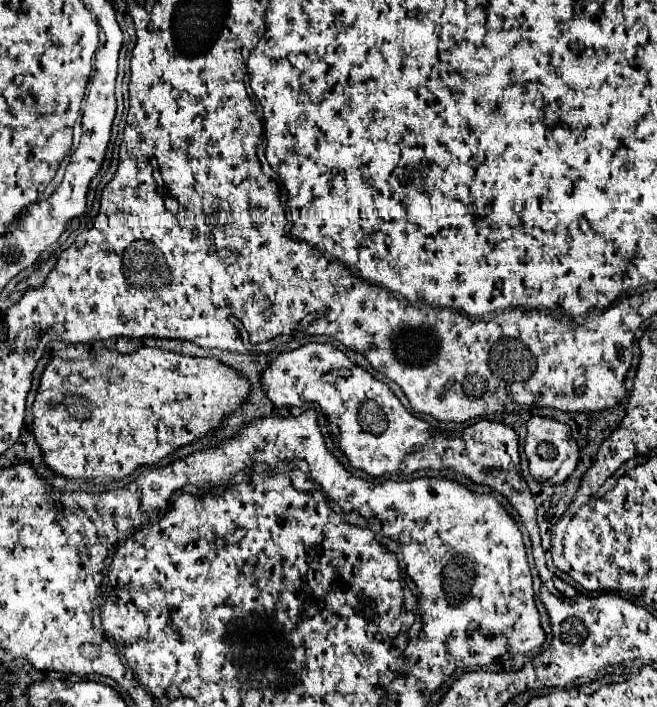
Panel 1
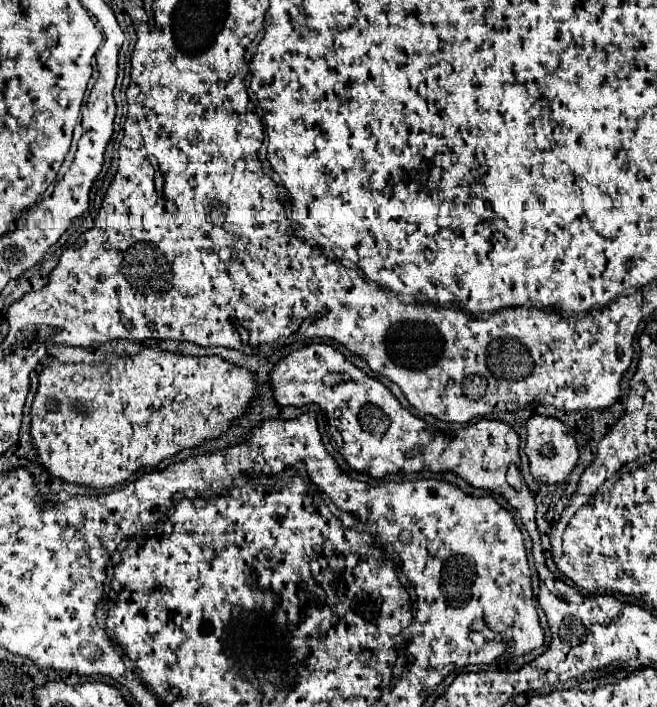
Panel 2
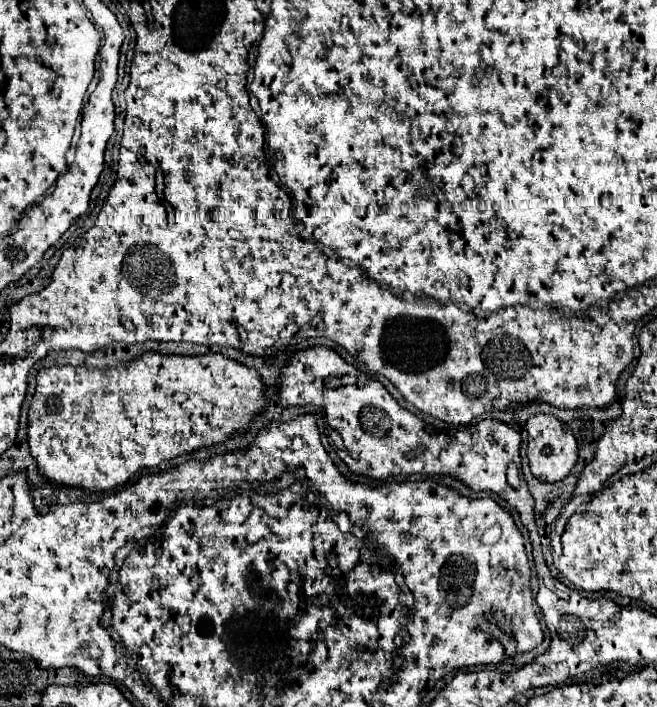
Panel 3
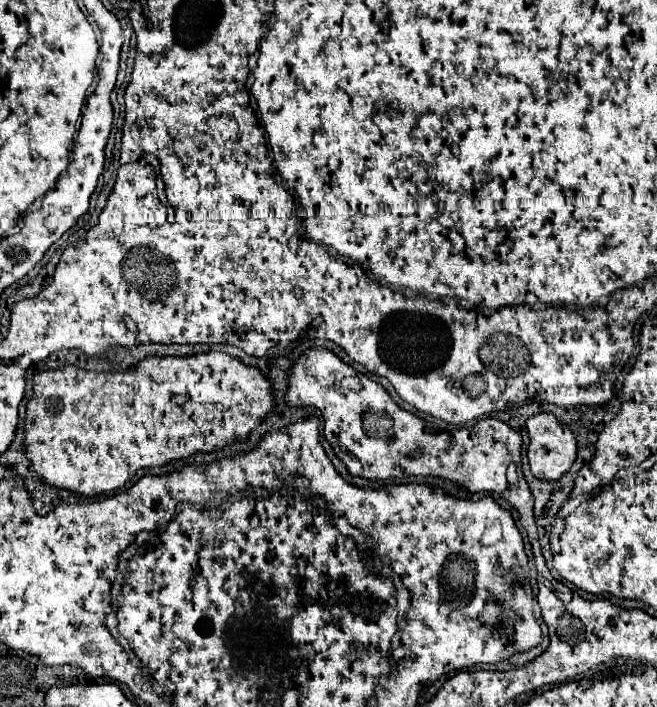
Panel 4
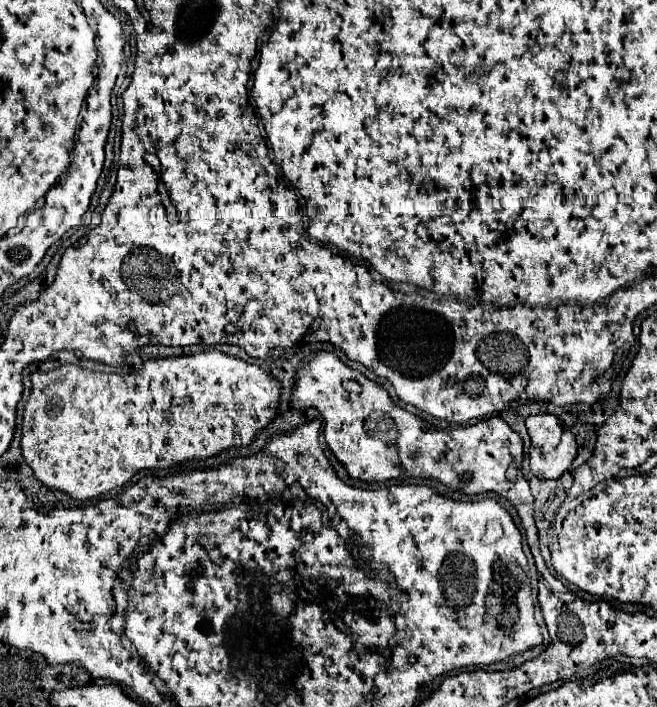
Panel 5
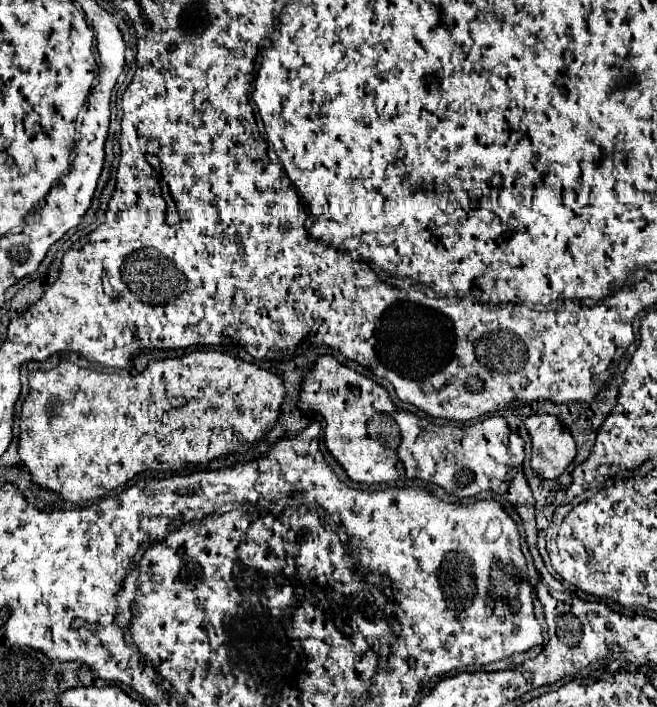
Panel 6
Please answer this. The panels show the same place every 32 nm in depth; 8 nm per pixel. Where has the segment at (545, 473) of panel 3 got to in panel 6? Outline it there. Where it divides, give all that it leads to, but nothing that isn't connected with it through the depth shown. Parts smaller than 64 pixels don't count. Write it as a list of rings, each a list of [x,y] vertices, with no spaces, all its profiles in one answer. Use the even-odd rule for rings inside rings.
[[[552,414],[528,416],[524,424],[532,438],[530,466],[534,474],[556,480],[576,456],[576,444],[568,426]]]

